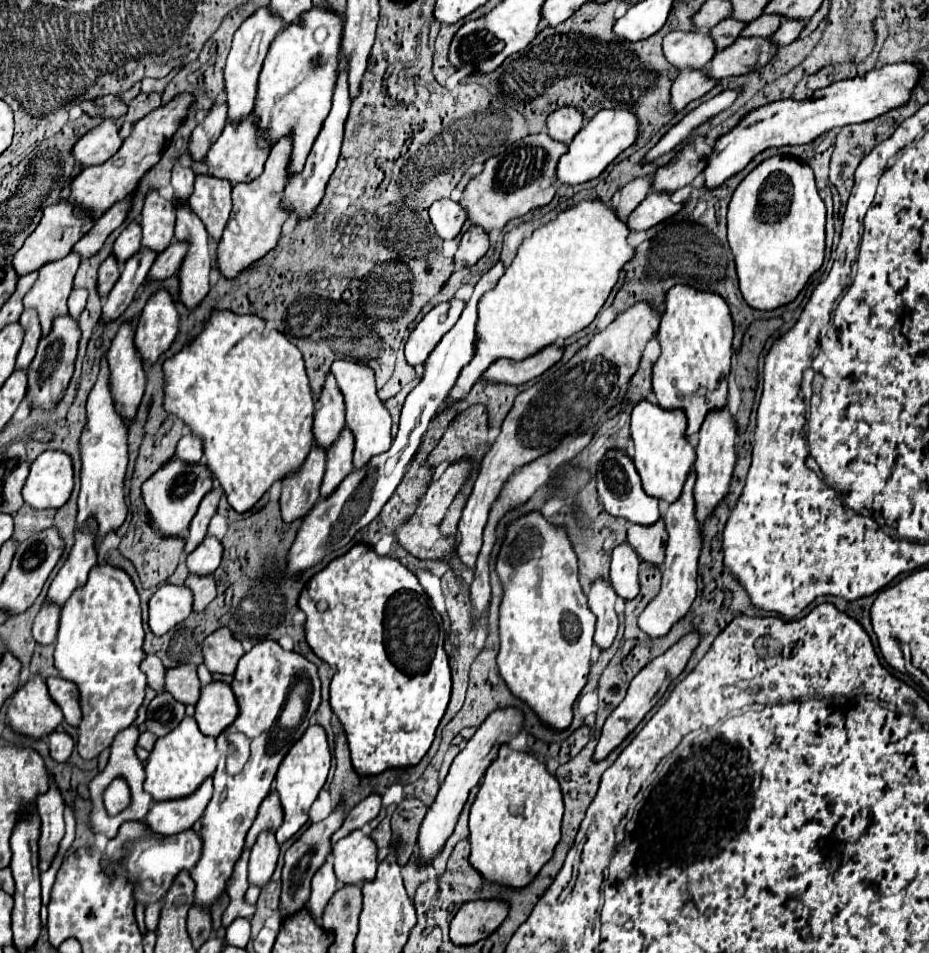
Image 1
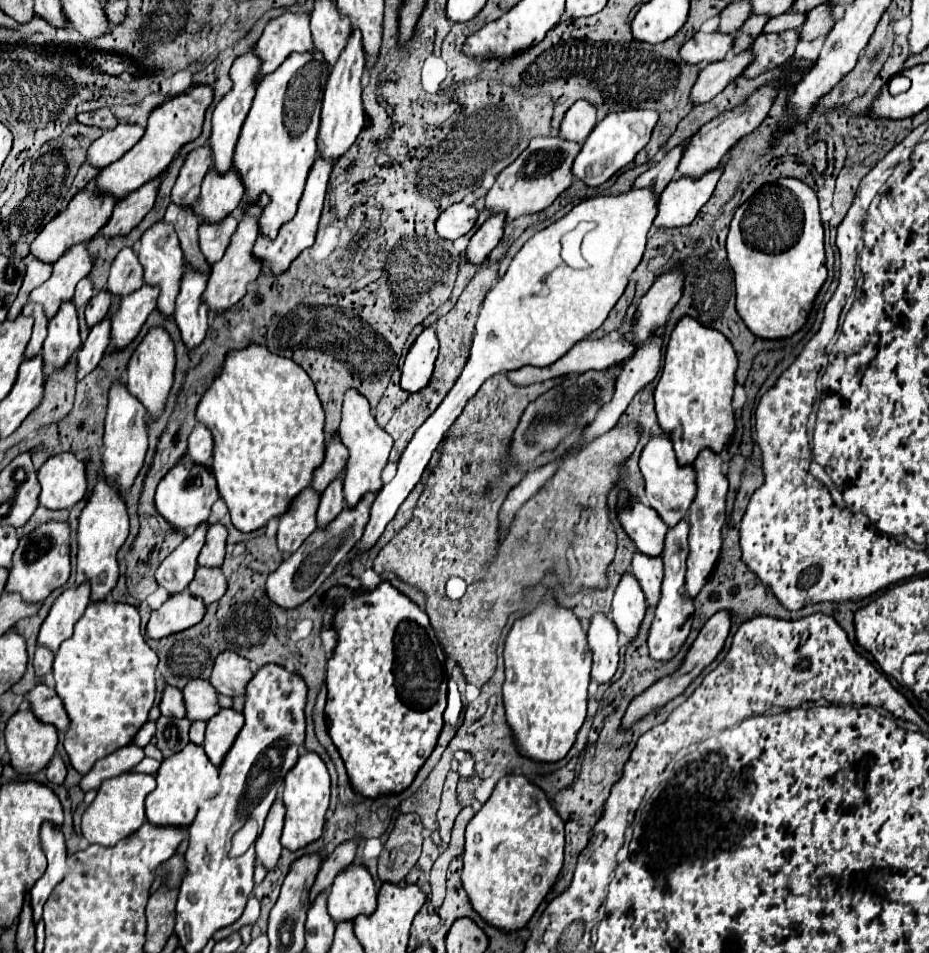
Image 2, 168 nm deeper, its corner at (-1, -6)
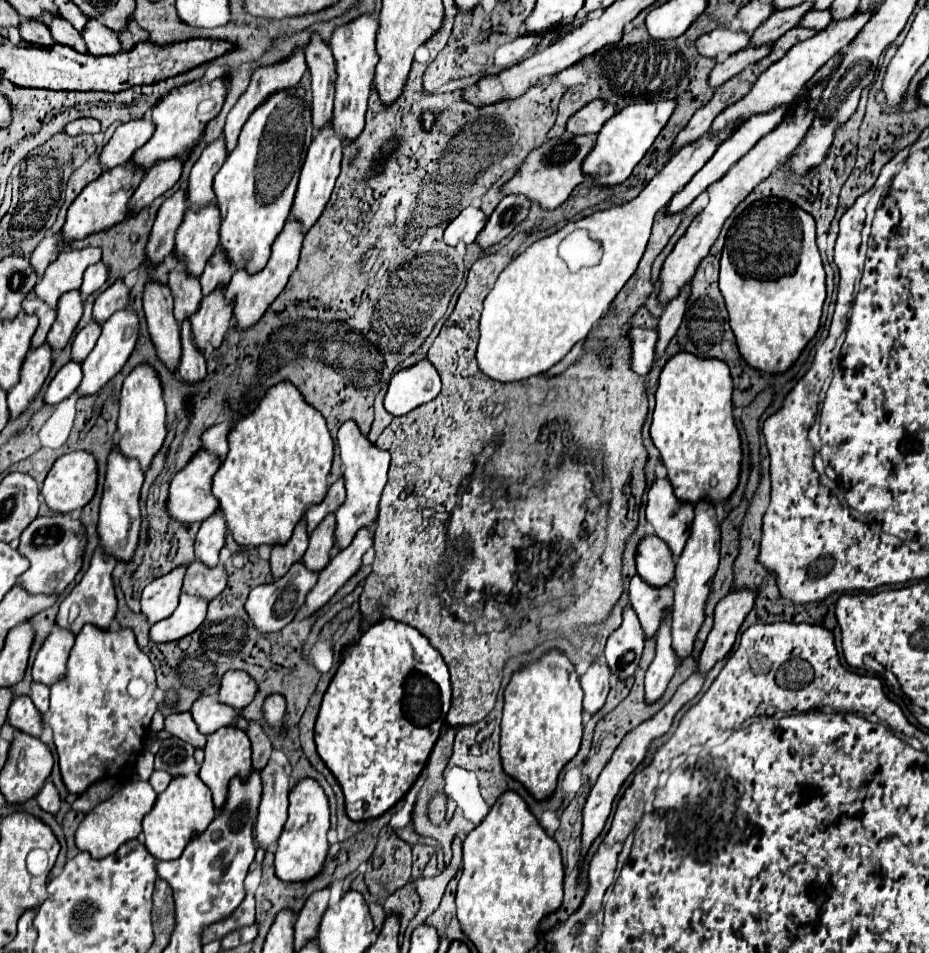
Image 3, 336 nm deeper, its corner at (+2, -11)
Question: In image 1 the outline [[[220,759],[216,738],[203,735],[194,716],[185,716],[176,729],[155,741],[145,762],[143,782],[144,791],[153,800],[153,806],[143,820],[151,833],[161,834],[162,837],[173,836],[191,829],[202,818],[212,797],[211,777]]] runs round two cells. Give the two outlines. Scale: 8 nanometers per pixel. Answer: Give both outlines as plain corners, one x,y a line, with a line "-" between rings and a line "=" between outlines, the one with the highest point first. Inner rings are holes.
185,716
176,729
155,741
145,762
144,791
152,796
153,802
189,797
206,779
214,776
220,759
216,738
203,735
194,716
=
211,778
206,779
189,797
170,801
153,802
144,823
153,834
162,837
182,833
202,818
213,793

